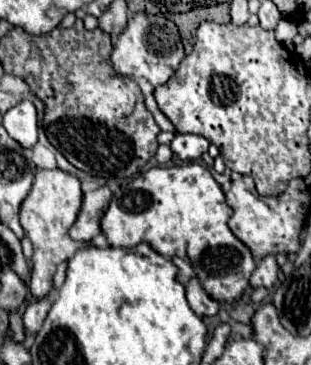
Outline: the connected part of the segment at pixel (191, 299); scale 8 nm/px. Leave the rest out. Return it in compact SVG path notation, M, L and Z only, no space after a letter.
M192 277L186 285L186 299L198 317L214 317L220 311L220 301L212 299L200 285L198 277Z

